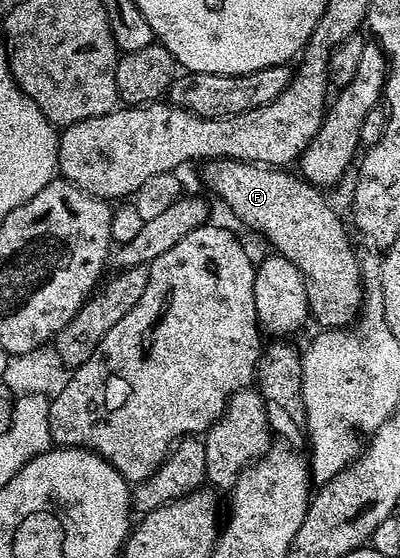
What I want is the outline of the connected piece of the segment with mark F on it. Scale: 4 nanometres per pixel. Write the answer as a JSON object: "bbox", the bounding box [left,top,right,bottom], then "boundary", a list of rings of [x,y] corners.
{"bbox":[201,159,365,329],"boundary":[[[210,159],[202,167],[205,167],[201,171],[202,181],[233,210],[234,217],[265,236],[276,254],[287,258],[299,269],[305,281],[312,320],[316,320],[323,329],[341,329],[352,324],[360,312],[365,285],[362,285],[359,261],[347,231],[334,209],[319,193],[320,188],[296,174],[287,173],[288,170],[242,163],[240,159]]]}

